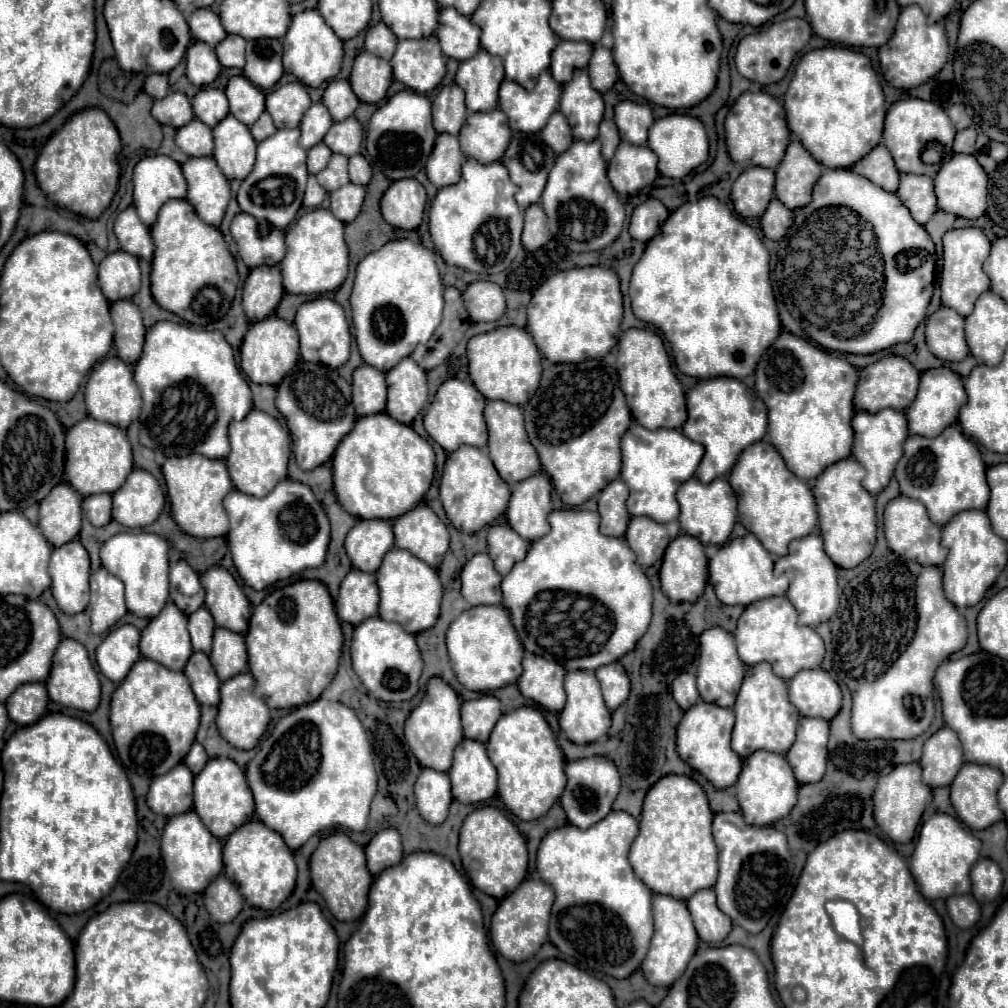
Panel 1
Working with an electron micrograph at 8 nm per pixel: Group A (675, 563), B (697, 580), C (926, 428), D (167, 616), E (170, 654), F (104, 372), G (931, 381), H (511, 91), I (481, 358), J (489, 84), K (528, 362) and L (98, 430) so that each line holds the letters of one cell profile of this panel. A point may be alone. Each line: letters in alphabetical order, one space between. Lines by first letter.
A B
C G
D E
F
H
I K
J
L

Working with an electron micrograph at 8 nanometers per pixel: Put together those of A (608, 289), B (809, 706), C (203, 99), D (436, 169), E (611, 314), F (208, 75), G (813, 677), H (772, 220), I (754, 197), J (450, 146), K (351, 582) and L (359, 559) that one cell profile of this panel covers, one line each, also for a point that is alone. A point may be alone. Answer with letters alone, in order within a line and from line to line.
A E
B G
C
D J
F
H
I
K
L

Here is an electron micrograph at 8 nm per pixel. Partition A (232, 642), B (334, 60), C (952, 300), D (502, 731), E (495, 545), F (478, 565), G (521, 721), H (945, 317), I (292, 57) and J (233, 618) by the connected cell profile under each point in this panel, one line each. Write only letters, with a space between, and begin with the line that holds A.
A
B I
C
D G
E
F
H
J

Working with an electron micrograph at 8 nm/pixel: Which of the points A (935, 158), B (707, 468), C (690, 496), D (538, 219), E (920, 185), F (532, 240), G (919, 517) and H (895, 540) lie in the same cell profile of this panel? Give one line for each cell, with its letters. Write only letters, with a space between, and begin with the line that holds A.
A
B
C
D F
E
G H

